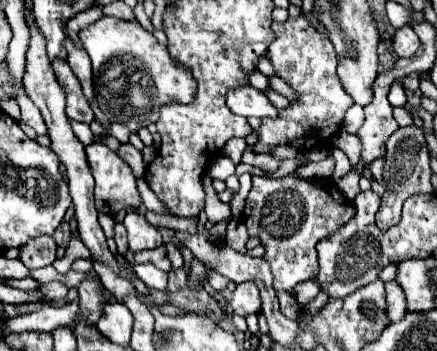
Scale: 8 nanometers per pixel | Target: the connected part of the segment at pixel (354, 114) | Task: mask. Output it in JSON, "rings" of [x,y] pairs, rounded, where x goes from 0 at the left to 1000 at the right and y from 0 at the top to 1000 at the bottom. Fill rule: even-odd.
{"rings":[[[803,302],[803,308],[794,313],[794,325],[789,325],[785,365],[789,365],[799,382],[812,382],[826,353],[831,353],[831,308],[826,308],[826,302]]]}

